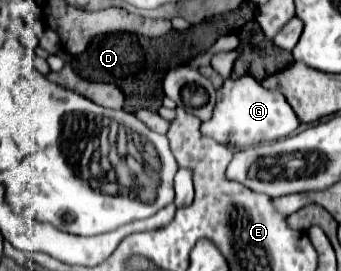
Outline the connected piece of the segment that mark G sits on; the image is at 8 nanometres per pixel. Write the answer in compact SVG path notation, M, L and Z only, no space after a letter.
M244 75L240 79L224 81L222 89L218 91L214 115L210 121L202 123L202 133L216 139L218 143L246 149L258 143L270 143L290 137L298 129L298 125L298 117L280 93L264 89L252 75Z

